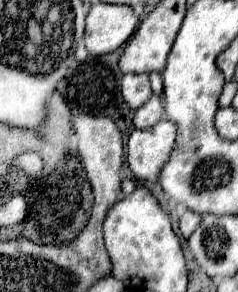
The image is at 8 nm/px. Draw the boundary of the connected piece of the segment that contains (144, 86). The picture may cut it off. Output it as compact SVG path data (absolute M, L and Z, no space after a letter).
M124 74L122 96L132 110L138 110L152 96L148 74Z

